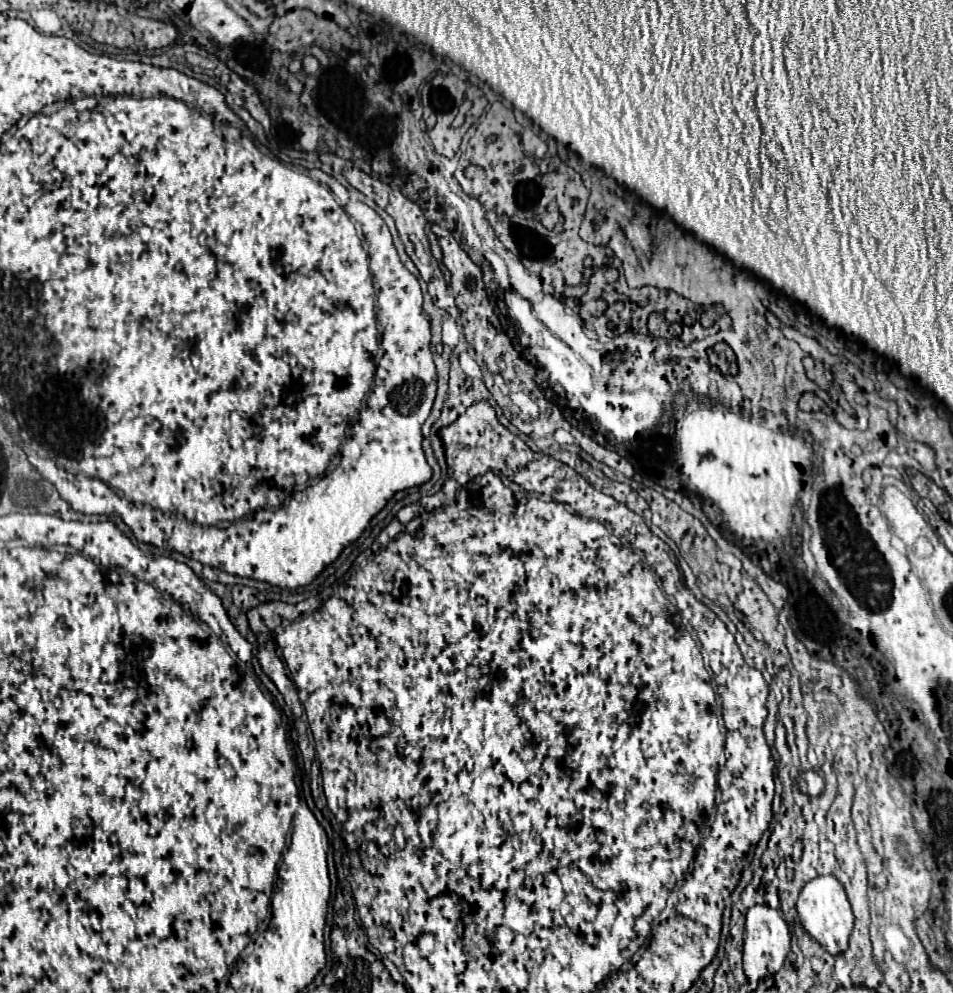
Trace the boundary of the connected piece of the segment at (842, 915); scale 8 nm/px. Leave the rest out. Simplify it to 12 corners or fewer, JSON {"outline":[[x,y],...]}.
{"outline":[[834,875],[804,885],[802,927],[828,953],[848,949],[854,913]]}

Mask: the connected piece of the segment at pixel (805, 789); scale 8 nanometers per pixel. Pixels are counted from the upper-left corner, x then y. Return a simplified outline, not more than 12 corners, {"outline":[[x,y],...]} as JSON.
{"outline":[[816,771],[800,773],[802,793],[816,797],[824,791],[824,781]]}

